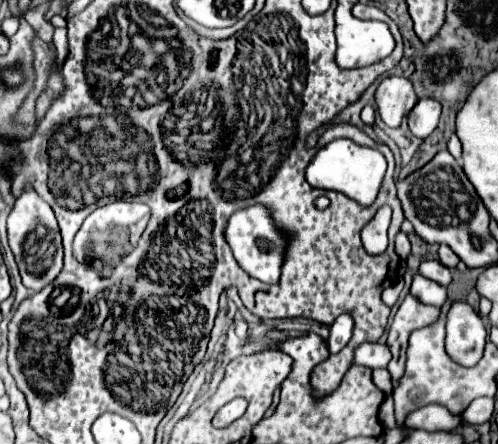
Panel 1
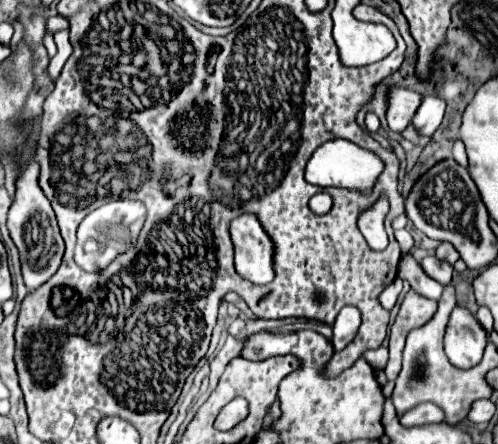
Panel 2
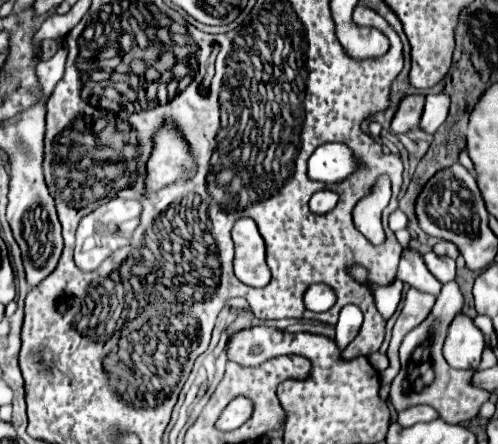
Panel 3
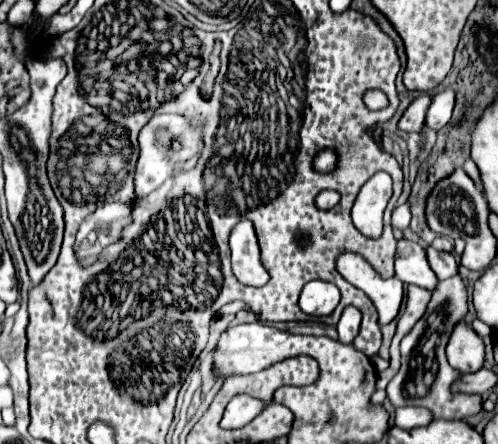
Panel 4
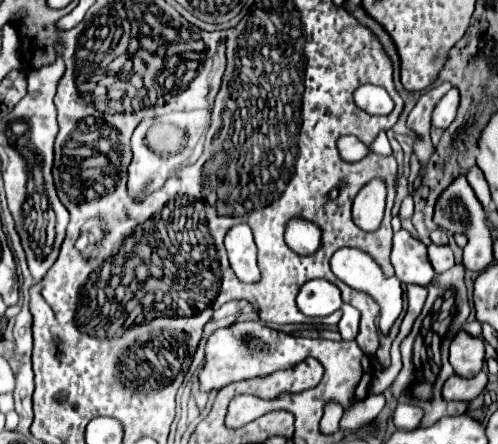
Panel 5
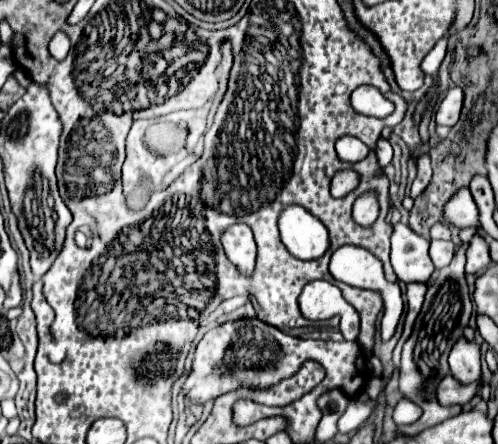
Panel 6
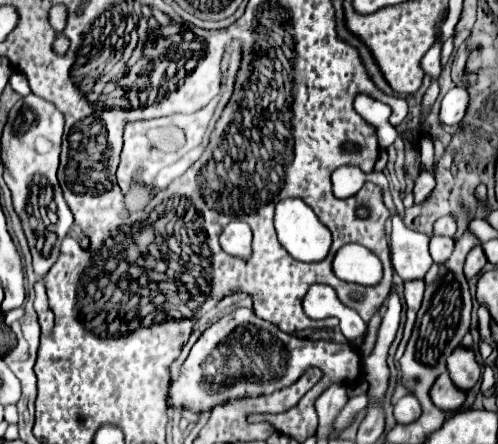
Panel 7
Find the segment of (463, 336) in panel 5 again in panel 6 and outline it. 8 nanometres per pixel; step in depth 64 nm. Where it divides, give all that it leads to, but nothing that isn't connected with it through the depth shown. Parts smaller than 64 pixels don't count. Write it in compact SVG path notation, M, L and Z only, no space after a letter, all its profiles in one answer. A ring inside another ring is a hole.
M460 338L448 356L448 364L452 376L460 384L476 382L480 378L480 346Z

